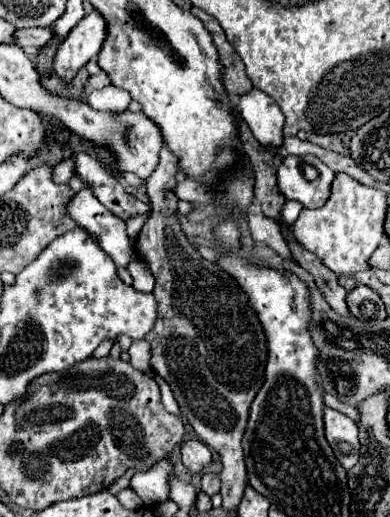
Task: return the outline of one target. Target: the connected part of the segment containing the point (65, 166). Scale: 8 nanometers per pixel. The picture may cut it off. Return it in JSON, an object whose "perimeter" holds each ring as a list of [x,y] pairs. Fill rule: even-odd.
{"perimeter":[[[60,161],[54,169],[52,169],[52,181],[54,183],[66,183],[72,177],[72,161]]]}

